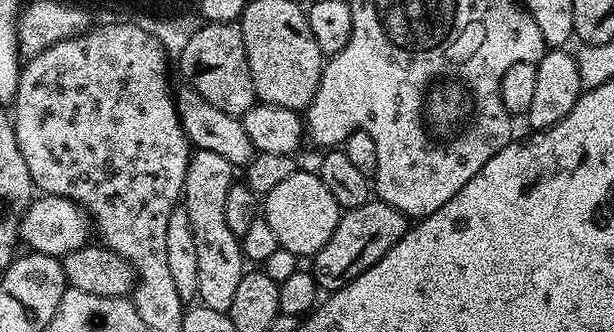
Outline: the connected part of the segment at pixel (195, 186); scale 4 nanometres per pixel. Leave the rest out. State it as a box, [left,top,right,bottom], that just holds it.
[182,150,246,314]

